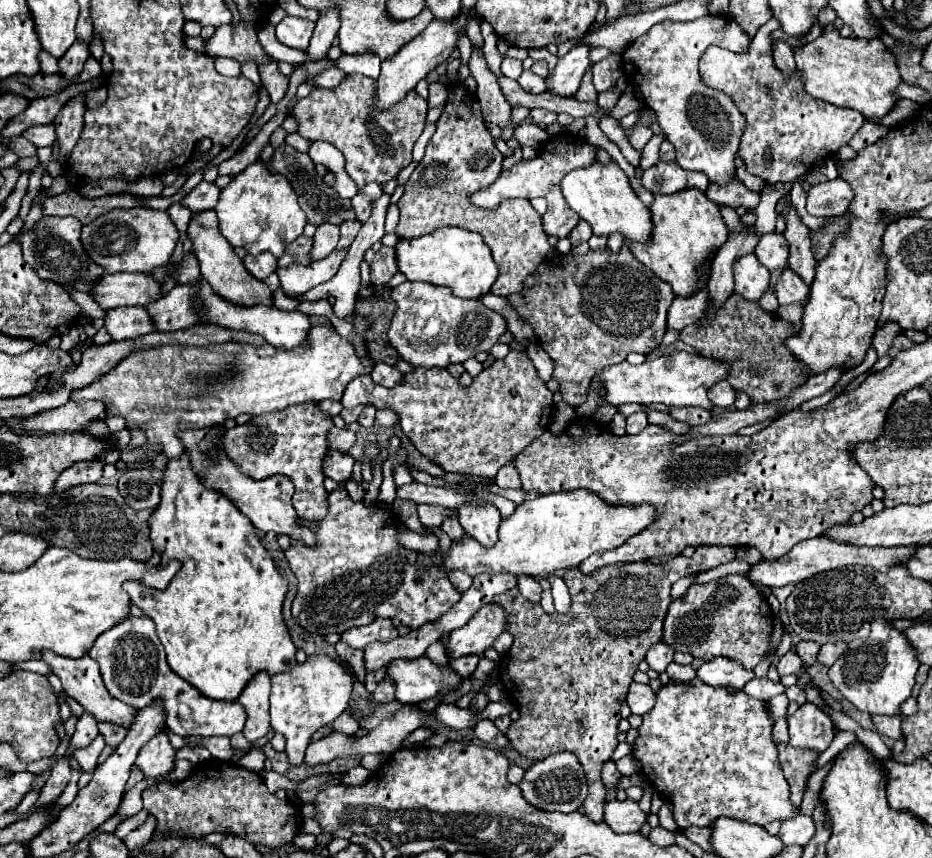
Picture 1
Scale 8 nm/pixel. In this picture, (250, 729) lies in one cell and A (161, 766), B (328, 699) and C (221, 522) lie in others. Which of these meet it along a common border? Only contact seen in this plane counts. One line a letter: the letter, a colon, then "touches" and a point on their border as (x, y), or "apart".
A: apart
B: touches (269, 703)
C: touches (251, 679)

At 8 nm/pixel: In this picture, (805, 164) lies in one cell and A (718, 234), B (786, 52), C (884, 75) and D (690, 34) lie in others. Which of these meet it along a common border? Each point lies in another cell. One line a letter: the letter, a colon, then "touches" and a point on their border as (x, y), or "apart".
A: apart
B: touches (776, 66)
C: touches (827, 101)
D: touches (722, 90)

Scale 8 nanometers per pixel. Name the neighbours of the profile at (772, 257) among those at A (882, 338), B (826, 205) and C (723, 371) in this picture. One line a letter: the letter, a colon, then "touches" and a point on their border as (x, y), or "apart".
A: apart
B: apart
C: apart

